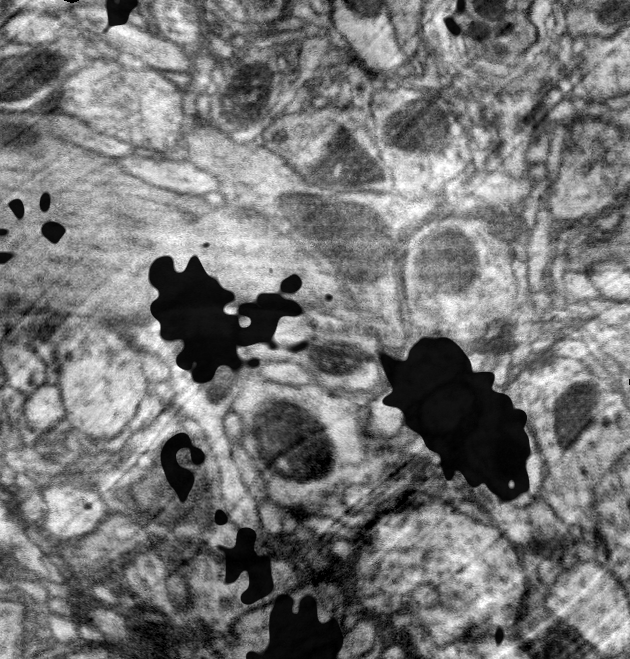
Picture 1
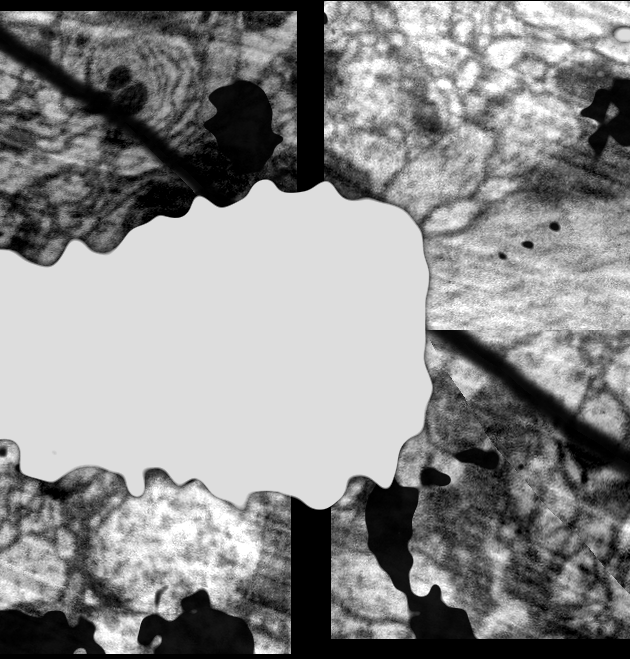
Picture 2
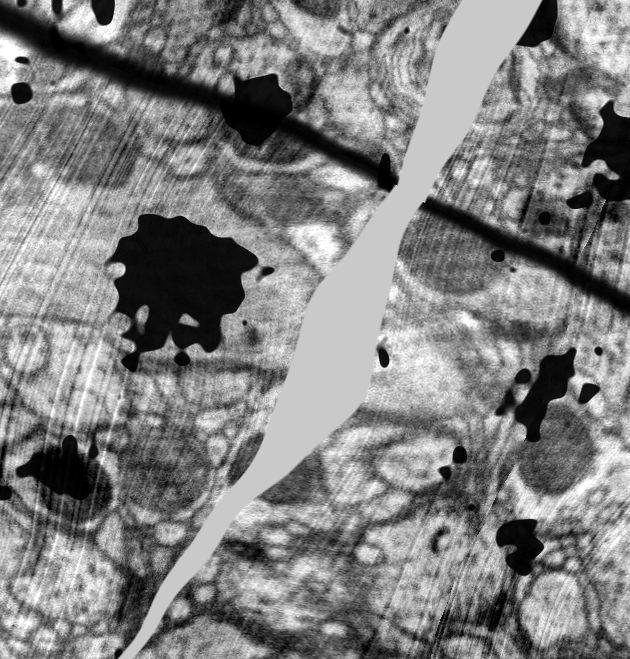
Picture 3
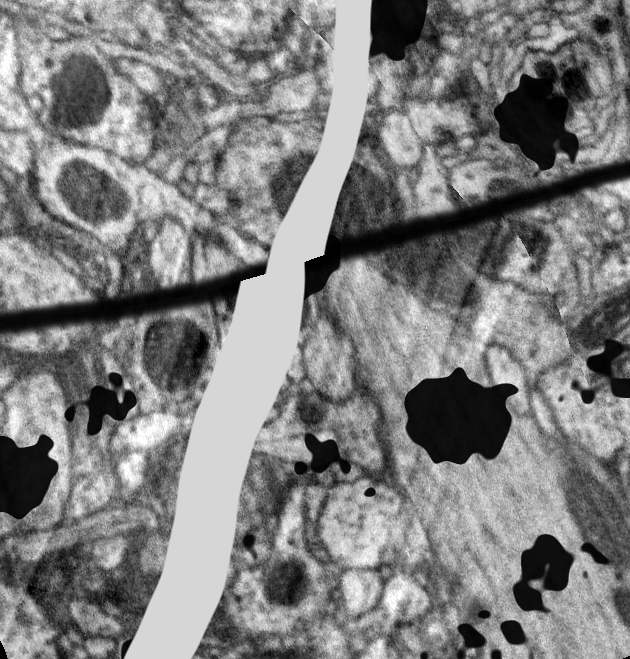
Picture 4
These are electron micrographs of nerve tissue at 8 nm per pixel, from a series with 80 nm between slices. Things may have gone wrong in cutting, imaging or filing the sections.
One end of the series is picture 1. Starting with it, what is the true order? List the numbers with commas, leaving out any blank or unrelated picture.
1, 4, 2, 3

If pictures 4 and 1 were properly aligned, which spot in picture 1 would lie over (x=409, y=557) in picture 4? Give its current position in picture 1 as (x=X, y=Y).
(x=50, y=349)

